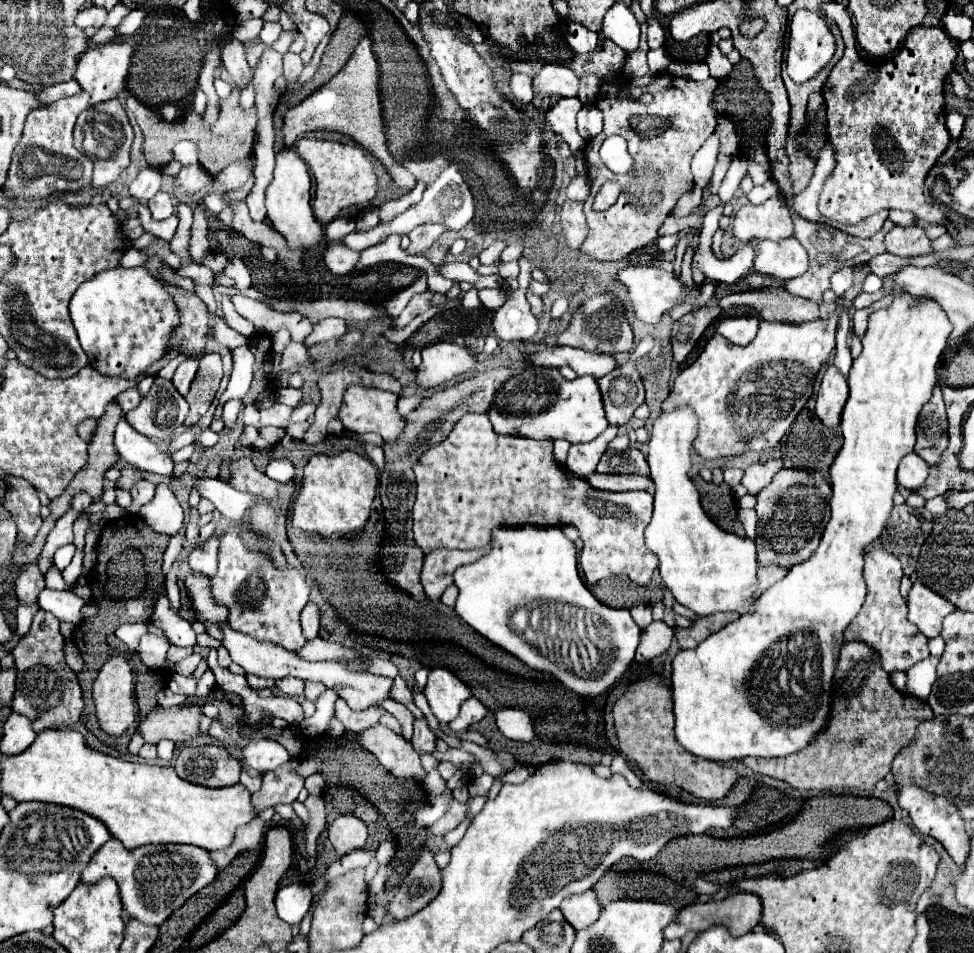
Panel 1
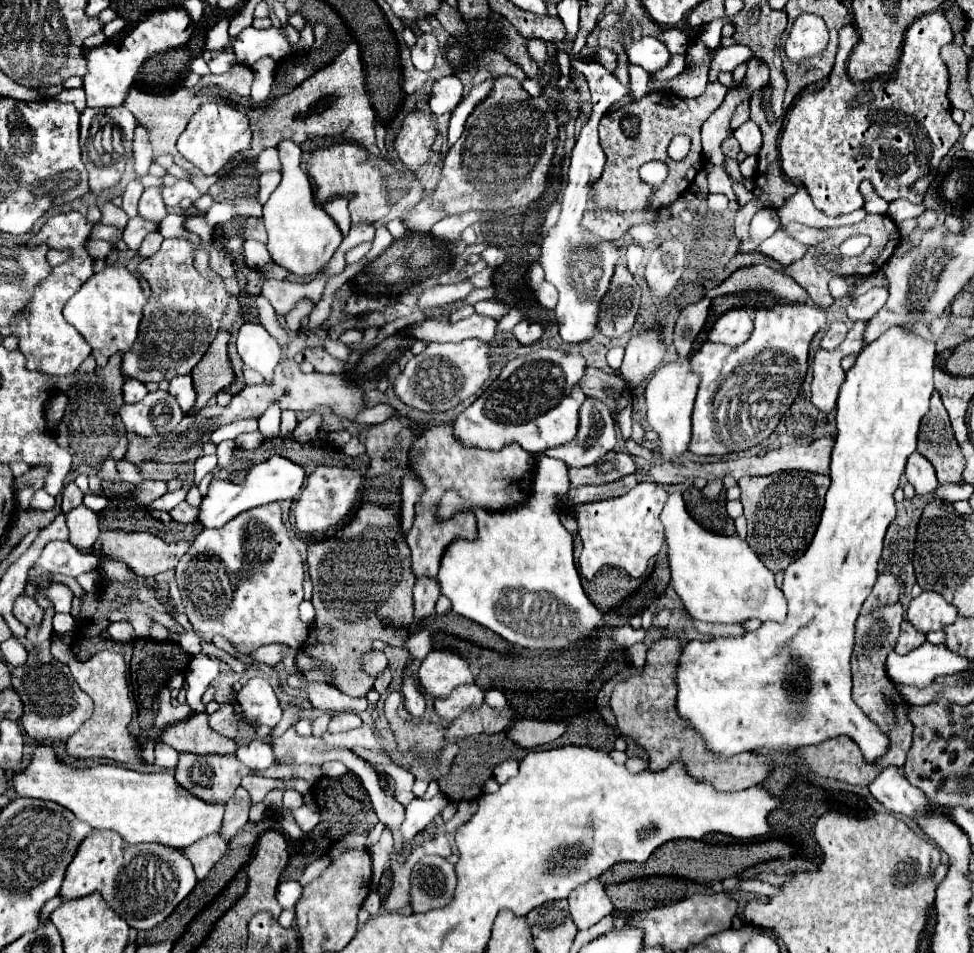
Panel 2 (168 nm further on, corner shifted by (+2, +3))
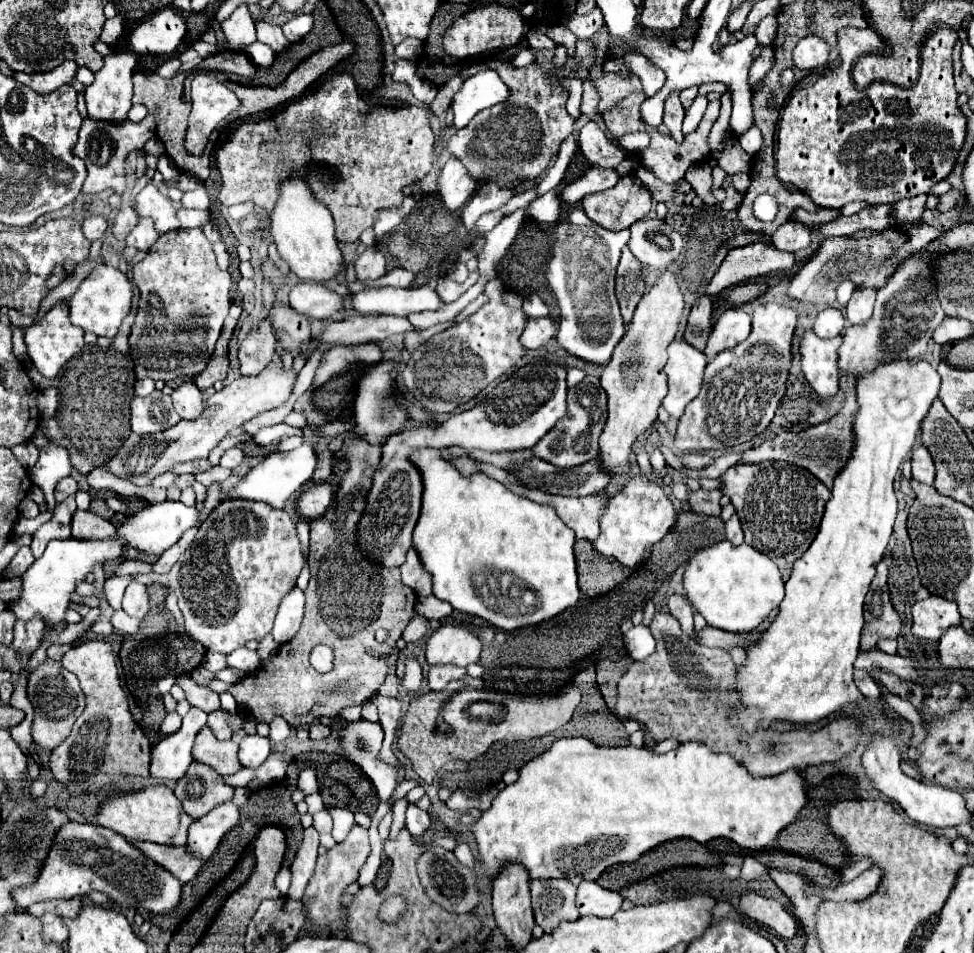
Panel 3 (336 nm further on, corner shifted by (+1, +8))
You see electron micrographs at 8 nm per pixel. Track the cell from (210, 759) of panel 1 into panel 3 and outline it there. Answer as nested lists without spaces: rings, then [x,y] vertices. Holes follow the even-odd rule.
[[[193,762],[187,774],[175,786],[175,796],[183,802],[183,808],[193,818],[201,818],[219,802],[231,800],[233,792],[235,786],[227,784],[215,768],[201,762]]]

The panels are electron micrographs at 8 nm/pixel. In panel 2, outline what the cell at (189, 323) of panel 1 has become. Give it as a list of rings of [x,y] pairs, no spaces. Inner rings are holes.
[[[164,239],[158,253],[138,265],[138,275],[148,281],[152,295],[144,307],[138,339],[122,359],[122,373],[142,383],[190,375],[214,341],[228,309],[232,295],[224,279],[220,275],[204,275],[194,267],[194,245],[188,239]],[[168,311],[188,313],[188,317],[164,317]]]

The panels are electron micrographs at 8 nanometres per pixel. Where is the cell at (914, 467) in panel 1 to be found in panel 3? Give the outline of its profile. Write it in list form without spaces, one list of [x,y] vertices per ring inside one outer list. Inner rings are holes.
[[[917,446],[911,454],[911,466],[913,466],[913,478],[923,484],[933,484],[935,480],[935,466],[933,458],[927,452],[925,446]]]

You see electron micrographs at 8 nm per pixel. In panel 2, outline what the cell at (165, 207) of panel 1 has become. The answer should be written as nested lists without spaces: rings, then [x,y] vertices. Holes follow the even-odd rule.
[[[148,187],[148,189],[144,189],[144,193],[140,197],[140,203],[138,203],[138,213],[144,219],[148,219],[148,221],[152,221],[156,225],[160,225],[162,219],[168,215],[168,209],[166,209],[166,205],[162,201],[160,191],[162,191],[160,187]]]

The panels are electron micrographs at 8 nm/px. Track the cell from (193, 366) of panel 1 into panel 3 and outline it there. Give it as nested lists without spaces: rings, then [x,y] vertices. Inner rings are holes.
[[[183,382],[179,384],[173,394],[173,406],[181,418],[195,418],[203,412],[203,394],[195,386],[195,382]]]

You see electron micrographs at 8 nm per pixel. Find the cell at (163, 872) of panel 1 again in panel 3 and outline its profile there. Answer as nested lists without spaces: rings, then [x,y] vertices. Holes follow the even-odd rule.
[[[69,822],[55,836],[55,846],[47,856],[47,866],[43,866],[39,882],[35,882],[35,886],[23,886],[21,890],[15,890],[15,900],[23,910],[39,900],[69,900],[75,896],[85,896],[91,890],[107,894],[119,908],[169,914],[181,902],[183,884],[177,876],[147,858],[137,846],[127,842],[111,828],[87,822]]]

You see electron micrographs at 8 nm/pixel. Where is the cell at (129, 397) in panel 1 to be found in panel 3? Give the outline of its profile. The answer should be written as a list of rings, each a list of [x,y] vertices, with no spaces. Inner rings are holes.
[[[143,378],[135,382],[135,396],[149,396],[155,390],[155,382],[151,378]]]

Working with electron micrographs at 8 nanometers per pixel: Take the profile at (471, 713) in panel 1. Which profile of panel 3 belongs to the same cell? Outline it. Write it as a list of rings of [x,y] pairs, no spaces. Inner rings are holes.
[[[431,666],[429,674],[427,674],[427,680],[429,680],[431,690],[441,692],[441,690],[447,688],[449,682],[461,680],[465,674],[467,674],[467,670],[459,668],[459,666]]]

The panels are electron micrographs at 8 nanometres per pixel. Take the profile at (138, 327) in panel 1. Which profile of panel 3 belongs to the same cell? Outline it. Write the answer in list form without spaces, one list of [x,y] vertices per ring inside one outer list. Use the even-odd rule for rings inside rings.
[[[97,266],[77,288],[73,298],[69,300],[69,316],[71,322],[85,332],[93,332],[97,336],[115,338],[123,318],[131,312],[133,300],[133,282],[121,270],[113,266]]]

